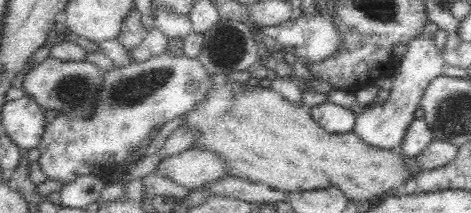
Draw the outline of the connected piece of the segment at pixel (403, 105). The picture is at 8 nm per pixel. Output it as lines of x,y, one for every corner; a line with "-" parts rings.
422,30
405,45
407,50
400,56
399,65
392,71
395,82
388,99
383,104
365,106
356,114
353,133
363,139
367,145
377,149
391,150
393,147
401,146
411,120
414,120
413,114
421,101
423,90
426,90
427,86
444,72
445,66
440,50
436,47
434,39
429,35
423,35

